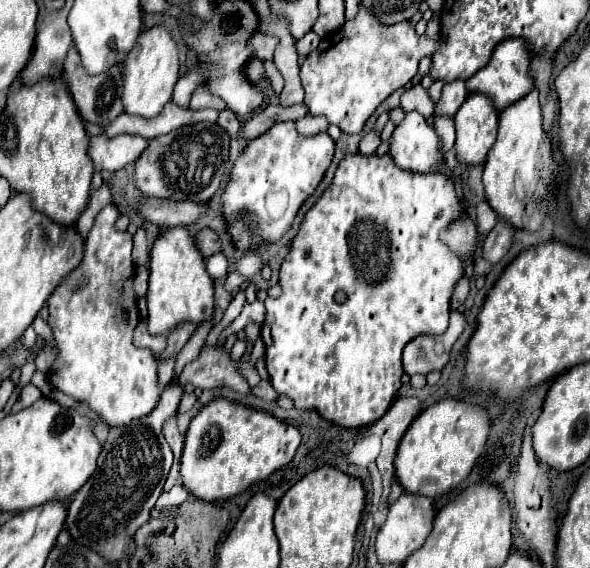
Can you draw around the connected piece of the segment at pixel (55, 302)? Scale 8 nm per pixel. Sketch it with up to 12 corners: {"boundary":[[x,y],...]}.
{"boundary":[[114,204],[48,298],[50,384],[124,426],[158,406]]}

